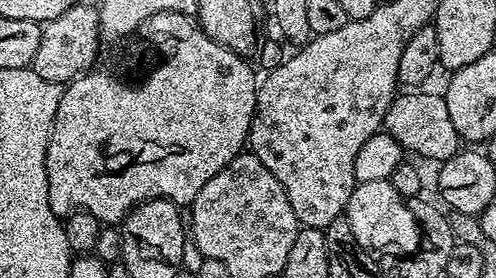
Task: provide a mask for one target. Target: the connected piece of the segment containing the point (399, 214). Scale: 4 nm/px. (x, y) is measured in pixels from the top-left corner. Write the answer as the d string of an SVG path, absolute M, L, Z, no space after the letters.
M388 179L359 182L353 187L343 214L347 222L351 222L355 242L359 242L359 246L363 246L368 252L382 252L385 258L400 258L411 256L422 247L421 225L418 224L415 214L411 214L409 200L401 196Z

